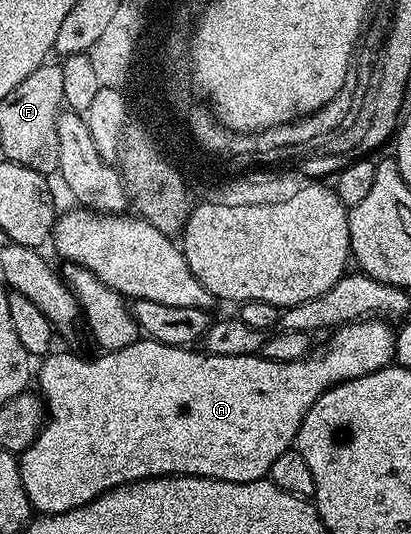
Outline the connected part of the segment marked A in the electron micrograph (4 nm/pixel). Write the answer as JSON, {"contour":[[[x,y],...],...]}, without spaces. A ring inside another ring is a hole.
{"contour":[[[378,317],[364,318],[361,322],[349,322],[346,326],[338,327],[330,335],[331,338],[323,347],[312,349],[298,358],[295,362],[274,362],[259,354],[245,356],[217,356],[200,352],[195,348],[170,346],[155,342],[151,338],[129,344],[129,348],[109,350],[96,353],[96,358],[82,358],[79,354],[55,354],[51,352],[37,366],[38,393],[43,399],[46,421],[43,429],[35,437],[31,447],[24,450],[19,458],[21,480],[25,484],[25,492],[29,496],[32,507],[40,515],[50,516],[69,512],[73,508],[81,508],[94,498],[100,498],[114,486],[125,486],[129,482],[140,482],[146,478],[170,478],[176,474],[196,474],[202,478],[216,478],[226,482],[258,482],[266,479],[273,468],[273,460],[281,456],[281,452],[292,449],[297,432],[301,428],[301,420],[305,420],[305,412],[314,404],[330,386],[338,382],[348,382],[357,376],[365,376],[369,372],[377,372],[381,368],[392,365],[395,356],[395,330],[386,321]]]}

